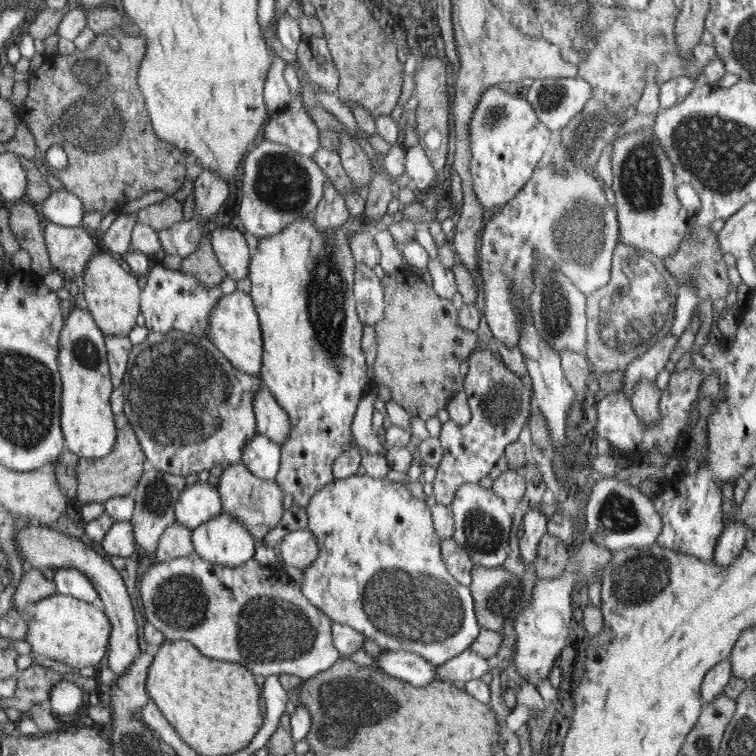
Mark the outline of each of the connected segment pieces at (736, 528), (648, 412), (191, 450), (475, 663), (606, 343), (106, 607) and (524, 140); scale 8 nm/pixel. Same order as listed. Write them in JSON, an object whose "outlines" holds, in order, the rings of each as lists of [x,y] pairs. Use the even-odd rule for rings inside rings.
{"outlines":[[[[732,521],[732,524],[725,526],[716,544],[714,564],[728,566],[742,552],[742,547],[750,535],[748,526],[742,524],[742,521]]],[[[644,379],[634,387],[633,395],[630,398],[631,407],[645,426],[654,427],[654,424],[659,421],[660,399],[661,390],[658,389],[655,382]]],[[[150,331],[145,340],[142,343],[134,344],[130,351],[128,370],[126,370],[124,381],[121,384],[124,391],[123,414],[130,421],[131,427],[135,429],[136,436],[140,439],[143,451],[147,453],[151,468],[159,469],[163,473],[184,477],[188,476],[188,474],[199,473],[202,470],[210,470],[213,466],[218,465],[225,469],[242,460],[243,448],[255,438],[255,434],[258,432],[258,425],[255,421],[254,398],[261,384],[261,377],[259,375],[252,375],[251,373],[245,373],[237,369],[235,365],[215,347],[215,343],[207,336],[196,336],[194,334],[178,331]]],[[[471,649],[451,658],[448,662],[438,665],[436,675],[438,680],[447,682],[468,682],[480,679],[482,675],[490,670],[488,662]]],[[[622,242],[617,244],[616,252],[612,255],[612,270],[608,284],[604,283],[603,287],[587,294],[586,298],[587,338],[583,353],[589,362],[594,363],[597,374],[614,370],[624,371],[636,357],[648,352],[649,348],[669,335],[675,317],[678,291],[679,284],[667,269],[664,259]]],[[[32,524],[28,528],[18,530],[16,547],[18,547],[18,555],[26,563],[26,568],[38,570],[46,570],[47,568],[54,570],[75,569],[82,572],[84,577],[92,583],[92,587],[100,595],[100,605],[111,621],[111,651],[108,654],[108,668],[117,677],[124,676],[128,672],[128,668],[134,664],[134,660],[138,658],[140,648],[138,647],[136,616],[134,615],[129,593],[118,570],[112,567],[106,557],[102,558],[98,552],[83,544],[80,540],[62,534],[57,528],[50,525]]],[[[492,86],[482,94],[470,126],[470,174],[476,199],[490,213],[504,207],[523,190],[534,174],[538,160],[544,156],[550,140],[548,128],[538,118],[532,104],[525,98],[514,98],[500,86]]]]}

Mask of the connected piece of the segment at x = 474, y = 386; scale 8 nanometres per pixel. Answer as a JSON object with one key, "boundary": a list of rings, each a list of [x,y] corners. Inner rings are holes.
{"boundary":[[[486,347],[477,348],[468,357],[467,366],[469,371],[464,379],[464,388],[471,419],[459,427],[447,421],[439,434],[443,457],[436,468],[433,493],[437,503],[444,506],[451,504],[463,484],[478,484],[481,478],[490,474],[498,458],[505,454],[506,446],[518,440],[520,430],[532,415],[534,388],[528,389],[522,377],[510,371],[504,361],[498,361],[496,353]]]}

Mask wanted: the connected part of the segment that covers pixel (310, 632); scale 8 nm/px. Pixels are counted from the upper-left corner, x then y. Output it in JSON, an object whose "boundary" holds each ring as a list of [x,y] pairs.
{"boundary":[[[191,554],[151,565],[140,582],[140,599],[147,622],[160,629],[166,639],[189,640],[209,659],[241,664],[256,676],[290,674],[306,680],[328,671],[339,660],[339,649],[332,644],[331,617],[304,597],[287,569],[263,566],[256,560],[230,568]]]}

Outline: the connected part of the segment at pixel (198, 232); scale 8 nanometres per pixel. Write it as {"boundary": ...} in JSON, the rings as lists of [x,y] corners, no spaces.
{"boundary":[[[194,215],[189,221],[175,222],[172,226],[157,231],[157,235],[165,254],[176,254],[183,259],[199,247],[206,230],[204,222]]]}

